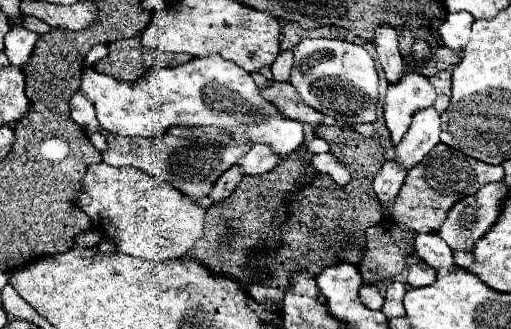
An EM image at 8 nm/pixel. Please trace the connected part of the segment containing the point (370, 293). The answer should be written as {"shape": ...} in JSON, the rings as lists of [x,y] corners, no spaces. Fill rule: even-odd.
{"shape":[[[362,285],[360,287],[360,299],[368,309],[382,309],[382,305],[384,305],[384,297],[378,293],[376,285],[372,285],[372,287]]]}

